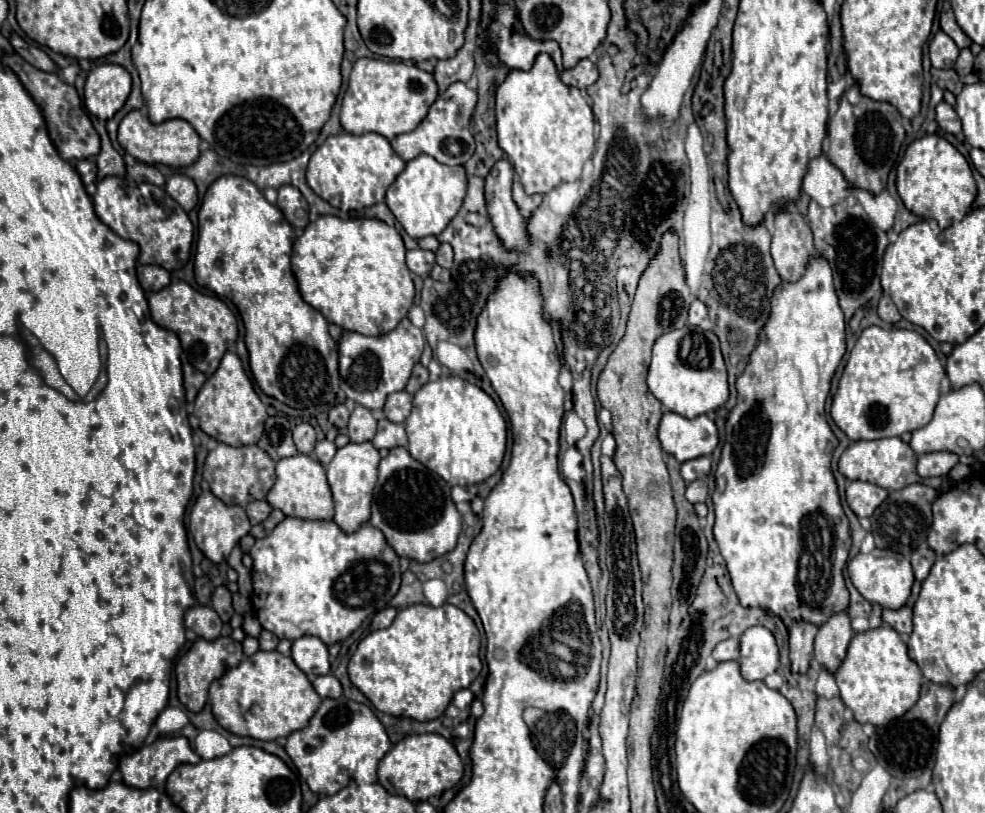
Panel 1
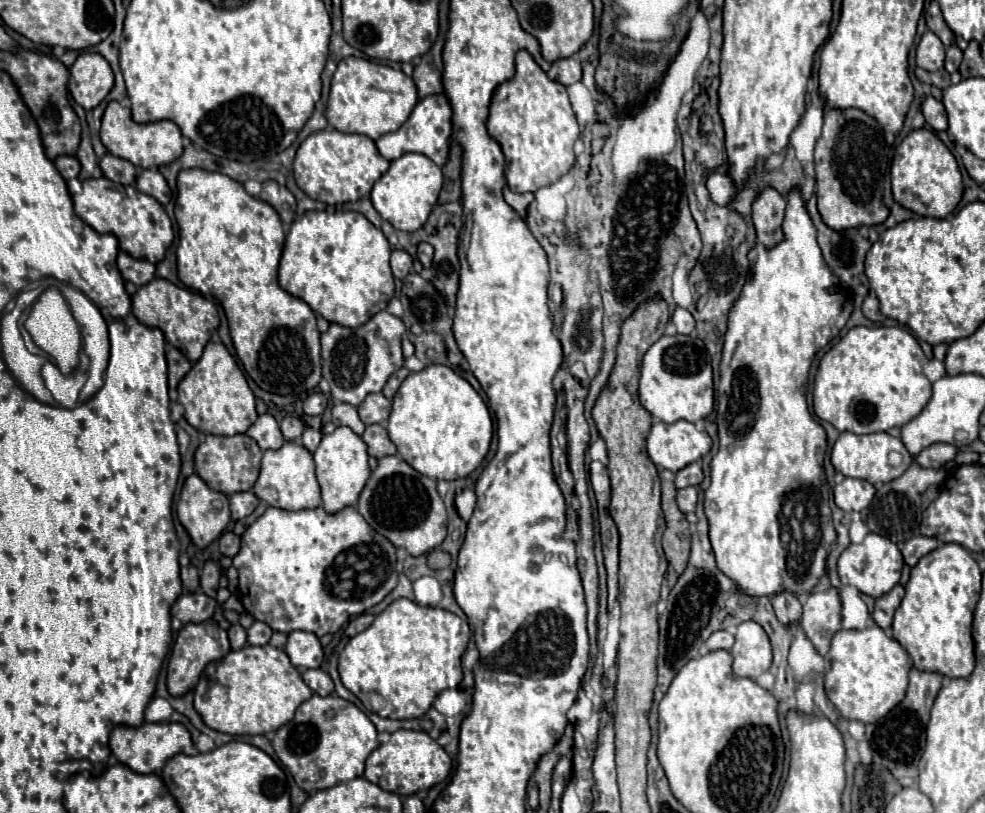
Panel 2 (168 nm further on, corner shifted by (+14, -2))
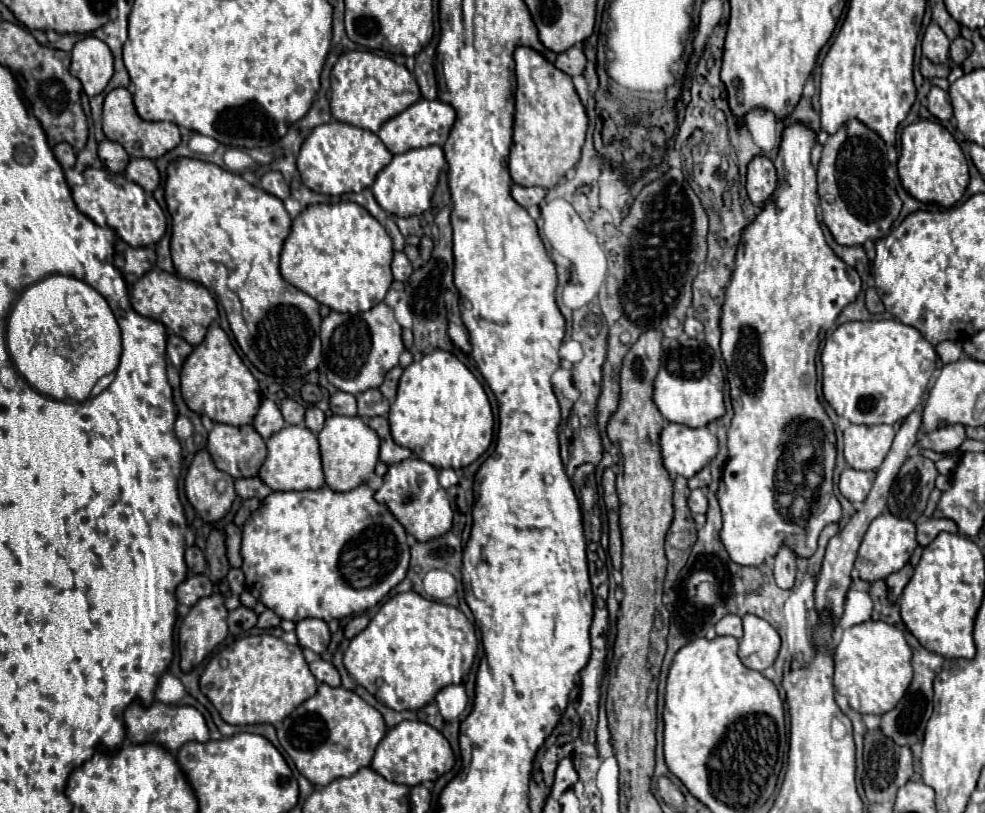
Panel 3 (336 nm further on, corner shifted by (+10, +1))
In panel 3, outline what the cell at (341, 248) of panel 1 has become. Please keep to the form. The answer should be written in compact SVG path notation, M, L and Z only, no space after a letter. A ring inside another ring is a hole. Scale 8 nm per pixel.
M353 201L305 207L293 221L281 251L281 275L321 305L341 313L369 311L385 299L393 283L393 247L385 227Z

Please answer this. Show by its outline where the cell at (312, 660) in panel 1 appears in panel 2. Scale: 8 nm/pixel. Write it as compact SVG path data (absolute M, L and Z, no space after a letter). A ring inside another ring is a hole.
M291 632L285 644L285 652L295 668L319 668L323 662L323 648L319 638L311 632Z

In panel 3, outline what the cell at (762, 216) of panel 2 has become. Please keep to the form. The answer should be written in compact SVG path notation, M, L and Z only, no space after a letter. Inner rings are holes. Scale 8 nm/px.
M757 155L747 165L747 193L749 199L761 207L771 197L777 185L777 173L773 161L765 155Z

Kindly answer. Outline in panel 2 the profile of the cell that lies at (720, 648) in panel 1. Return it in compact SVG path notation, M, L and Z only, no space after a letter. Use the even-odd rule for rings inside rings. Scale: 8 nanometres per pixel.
M719 630L719 632L713 632L713 634L709 636L709 640L705 642L705 646L707 646L709 652L715 652L715 650L731 650L733 640L735 640L735 638L733 638L731 632Z

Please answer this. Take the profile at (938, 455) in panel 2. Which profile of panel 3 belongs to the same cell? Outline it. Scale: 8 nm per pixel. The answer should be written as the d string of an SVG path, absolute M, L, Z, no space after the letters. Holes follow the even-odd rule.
M945 425L945 429L935 429L933 433L925 433L925 437L919 437L917 445L919 449L933 449L937 453L947 453L955 451L965 439L967 439L965 425Z

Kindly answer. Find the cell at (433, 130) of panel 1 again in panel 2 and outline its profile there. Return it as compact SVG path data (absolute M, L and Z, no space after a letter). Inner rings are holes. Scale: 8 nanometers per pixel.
M443 92L421 98L413 108L409 120L399 130L383 134L381 138L375 140L377 150L387 160L397 160L407 152L419 152L423 156L429 156L437 166L443 166L449 158L449 140L451 140L451 126L453 126L451 118L453 118L453 108Z

